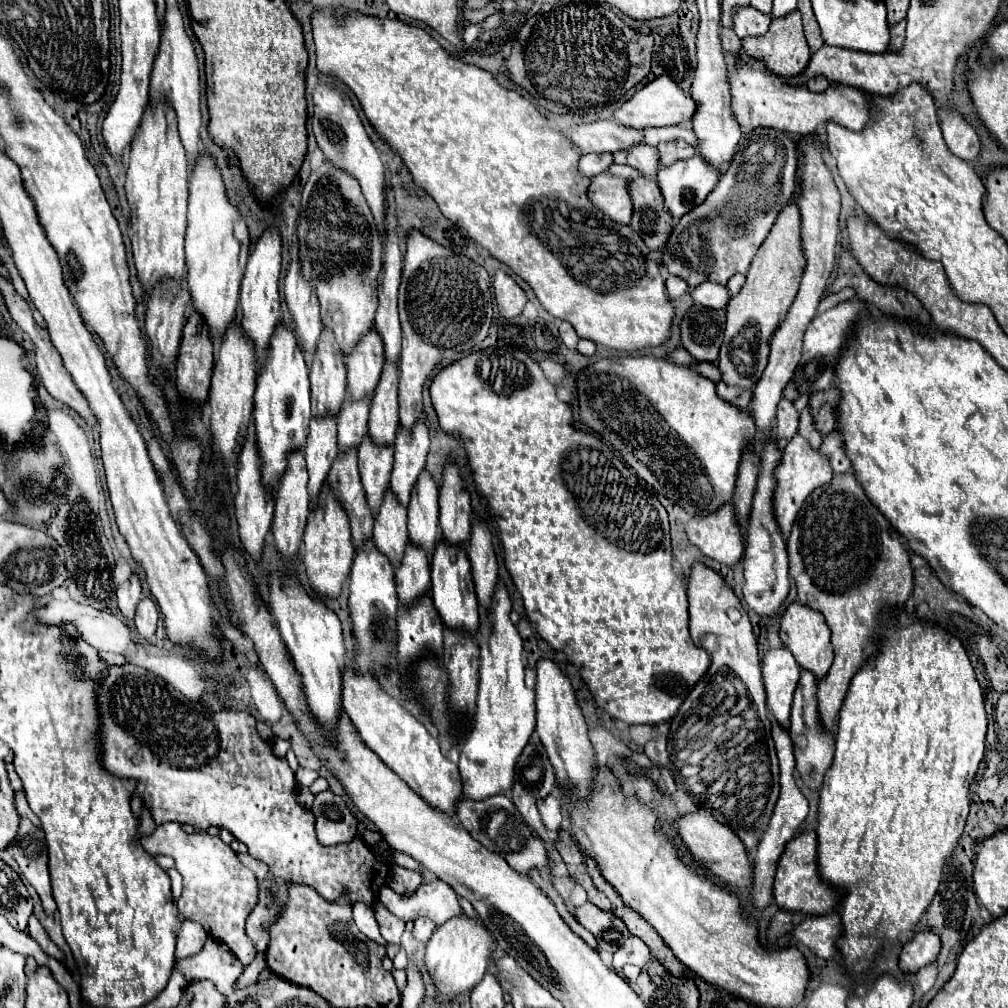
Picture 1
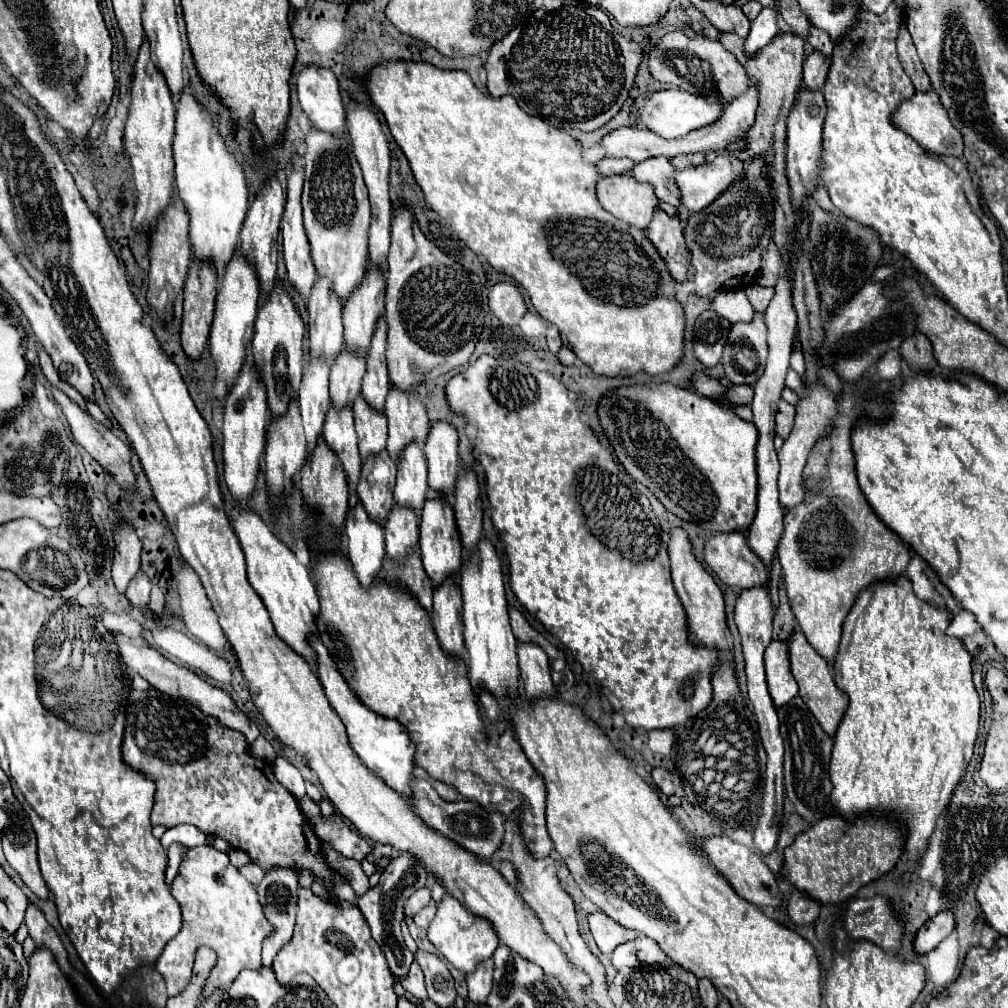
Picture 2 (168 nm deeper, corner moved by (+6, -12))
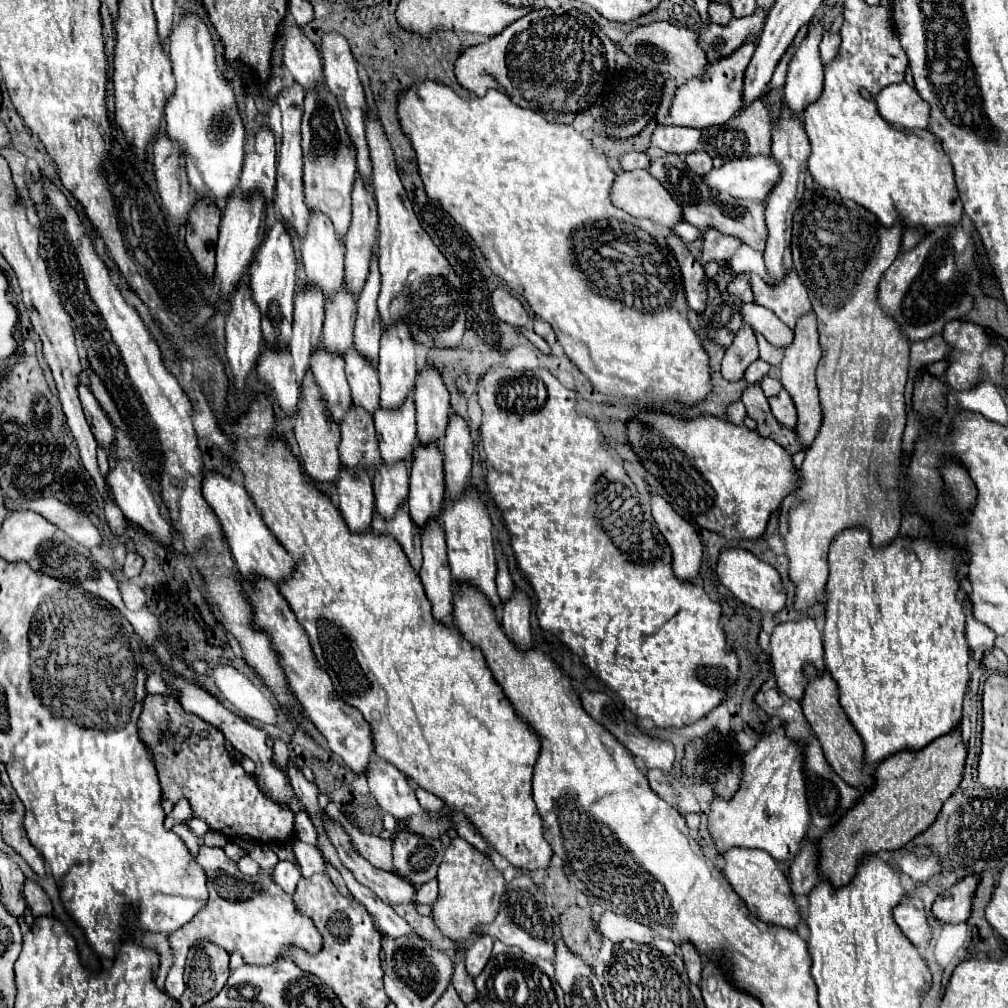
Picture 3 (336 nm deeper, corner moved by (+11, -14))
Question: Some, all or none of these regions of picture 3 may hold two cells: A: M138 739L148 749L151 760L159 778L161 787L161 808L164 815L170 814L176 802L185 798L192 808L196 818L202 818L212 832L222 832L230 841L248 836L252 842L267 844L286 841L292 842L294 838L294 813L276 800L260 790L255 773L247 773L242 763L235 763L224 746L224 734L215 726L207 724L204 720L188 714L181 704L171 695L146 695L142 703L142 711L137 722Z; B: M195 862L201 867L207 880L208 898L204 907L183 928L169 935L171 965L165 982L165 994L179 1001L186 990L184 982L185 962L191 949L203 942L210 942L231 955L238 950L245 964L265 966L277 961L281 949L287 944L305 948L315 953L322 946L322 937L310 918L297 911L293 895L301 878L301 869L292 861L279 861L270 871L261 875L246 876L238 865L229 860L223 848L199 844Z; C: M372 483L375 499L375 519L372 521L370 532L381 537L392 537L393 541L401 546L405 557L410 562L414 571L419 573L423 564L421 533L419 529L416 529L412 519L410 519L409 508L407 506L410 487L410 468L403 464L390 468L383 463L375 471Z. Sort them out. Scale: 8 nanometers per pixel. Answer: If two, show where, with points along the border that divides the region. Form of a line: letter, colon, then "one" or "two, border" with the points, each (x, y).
A: one
B: two, border (270, 871), (272, 880), (286, 894), (291, 896)
C: two, border (406, 503), (390, 520), (385, 520), (375, 513)

